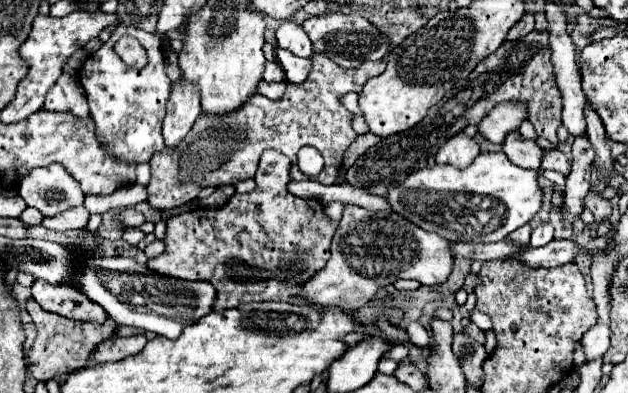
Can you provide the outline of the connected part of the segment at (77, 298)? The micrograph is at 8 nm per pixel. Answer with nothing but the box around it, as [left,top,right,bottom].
[32,281,108,321]

